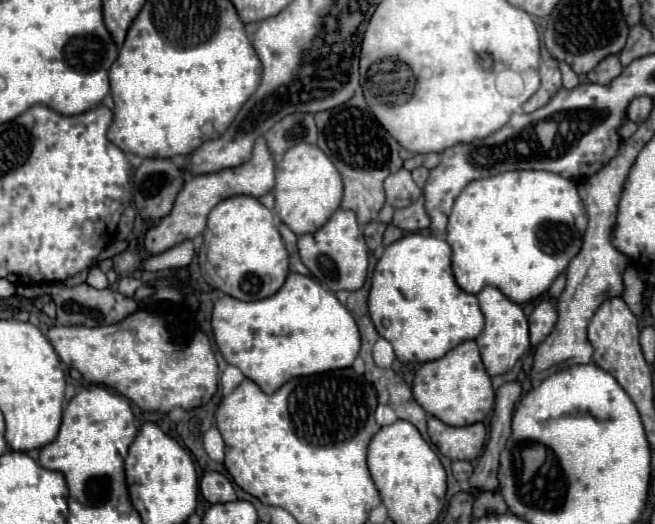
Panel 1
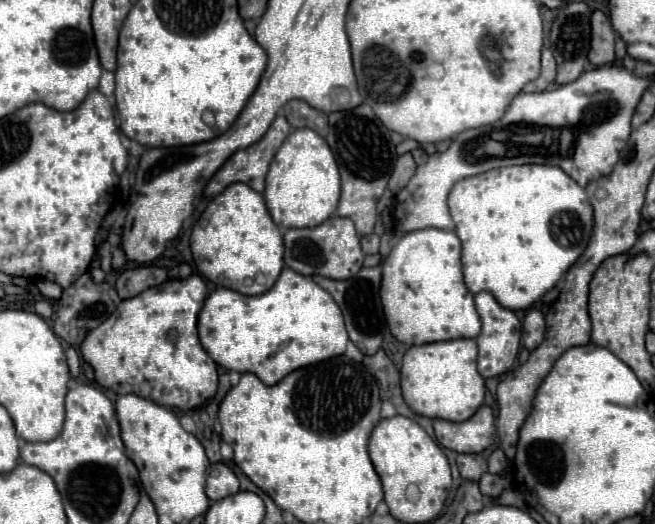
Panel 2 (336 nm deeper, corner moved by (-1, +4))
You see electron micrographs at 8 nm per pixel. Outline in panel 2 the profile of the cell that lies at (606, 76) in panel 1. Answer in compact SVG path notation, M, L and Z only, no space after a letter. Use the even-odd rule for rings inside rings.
M594 9L590 15L590 29L592 29L592 39L590 39L590 53L588 59L594 67L610 65L614 61L614 29L610 25L610 19L604 11Z

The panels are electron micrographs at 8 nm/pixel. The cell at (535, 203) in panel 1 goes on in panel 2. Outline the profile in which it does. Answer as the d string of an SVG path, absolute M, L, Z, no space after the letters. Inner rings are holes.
M512 165L458 181L448 195L462 241L464 283L472 293L490 291L510 311L528 309L584 253L592 233L586 189L554 165Z

